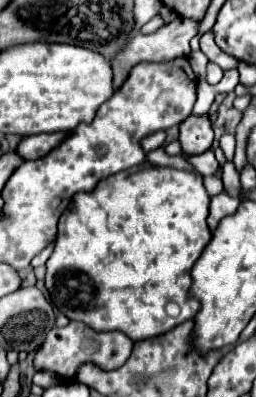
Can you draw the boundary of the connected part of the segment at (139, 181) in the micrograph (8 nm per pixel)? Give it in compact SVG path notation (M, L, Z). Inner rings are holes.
M143 162L141 166L133 168L133 170L123 170L119 174L113 174L105 180L101 180L93 192L79 192L73 196L73 200L69 202L69 206L63 210L61 218L59 218L59 234L57 234L57 242L53 248L51 258L47 260L47 276L45 276L45 288L51 294L53 304L69 318L69 320L79 320L85 322L87 326L91 326L97 332L109 332L109 330L119 330L123 334L127 334L131 340L145 340L149 336L159 336L163 332L169 332L173 326L191 320L197 310L199 310L199 302L195 298L189 296L189 288L191 288L191 268L197 262L197 258L201 256L203 248L207 246L207 242L211 240L211 232L207 228L207 214L209 214L209 194L203 186L203 176L197 172L189 172L189 170L179 170L179 168L169 168L169 166L155 166L151 162ZM165 302L177 302L181 312L179 316L169 316L165 312Z

